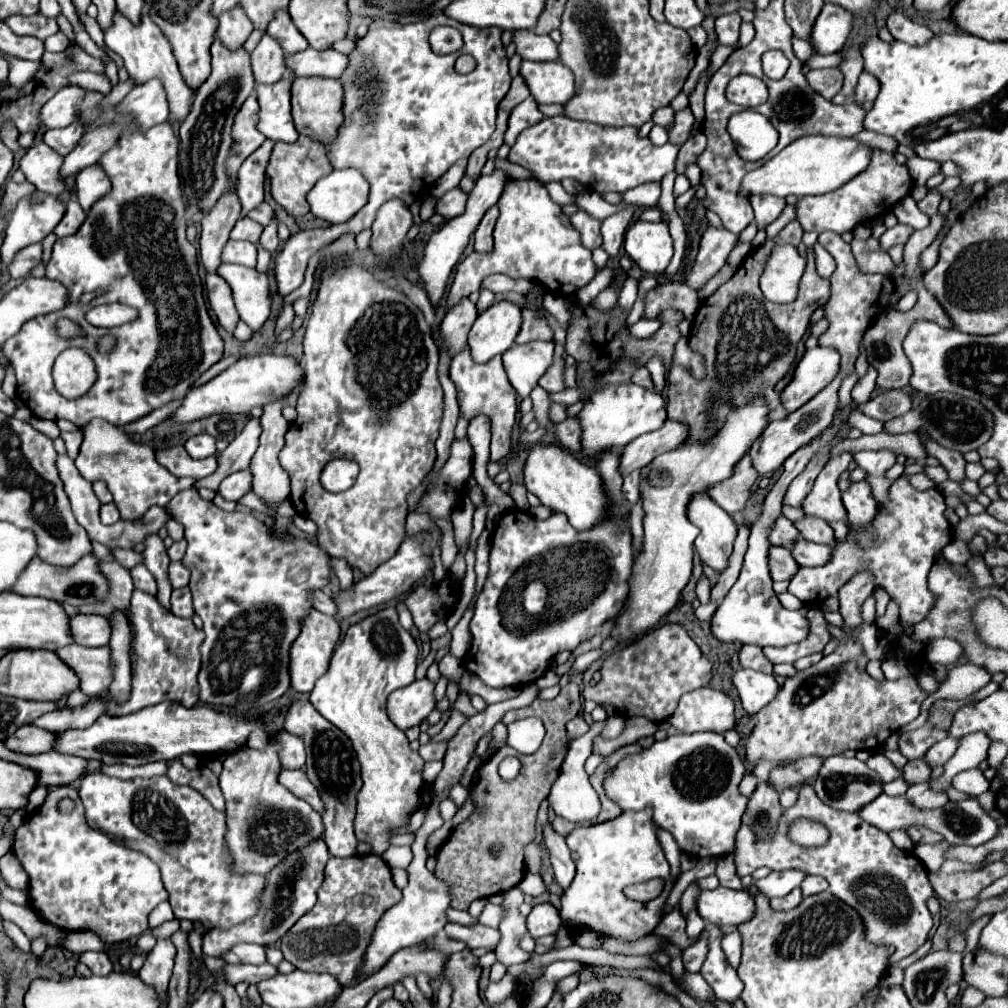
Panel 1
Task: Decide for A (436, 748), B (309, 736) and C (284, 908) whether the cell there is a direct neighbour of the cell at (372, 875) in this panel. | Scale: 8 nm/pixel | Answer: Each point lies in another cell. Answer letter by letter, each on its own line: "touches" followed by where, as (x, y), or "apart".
A: apart
B: touches (343, 857)
C: touches (315, 902)

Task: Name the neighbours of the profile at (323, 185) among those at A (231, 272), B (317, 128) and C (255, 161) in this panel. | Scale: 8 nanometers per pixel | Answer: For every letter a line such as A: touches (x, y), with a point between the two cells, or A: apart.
A: apart
B: apart
C: apart

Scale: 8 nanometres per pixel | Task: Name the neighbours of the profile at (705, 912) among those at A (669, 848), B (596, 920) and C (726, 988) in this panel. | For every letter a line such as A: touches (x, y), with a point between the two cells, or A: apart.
A: apart
B: apart
C: touches (714, 924)

